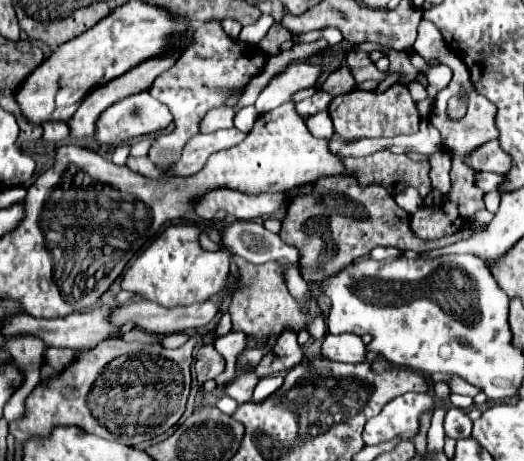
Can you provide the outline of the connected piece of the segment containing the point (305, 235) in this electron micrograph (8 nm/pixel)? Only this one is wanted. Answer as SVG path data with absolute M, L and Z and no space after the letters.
M332 176L322 178L312 184L312 194L296 198L288 206L288 214L282 222L280 238L300 250L300 274L312 284L328 274L342 270L354 260L362 260L376 246L394 246L400 250L434 250L458 242L460 236L470 238L474 232L456 232L442 240L424 242L416 238L408 224L410 216L402 210L394 198L384 190L384 186L366 186L362 188L356 178Z

